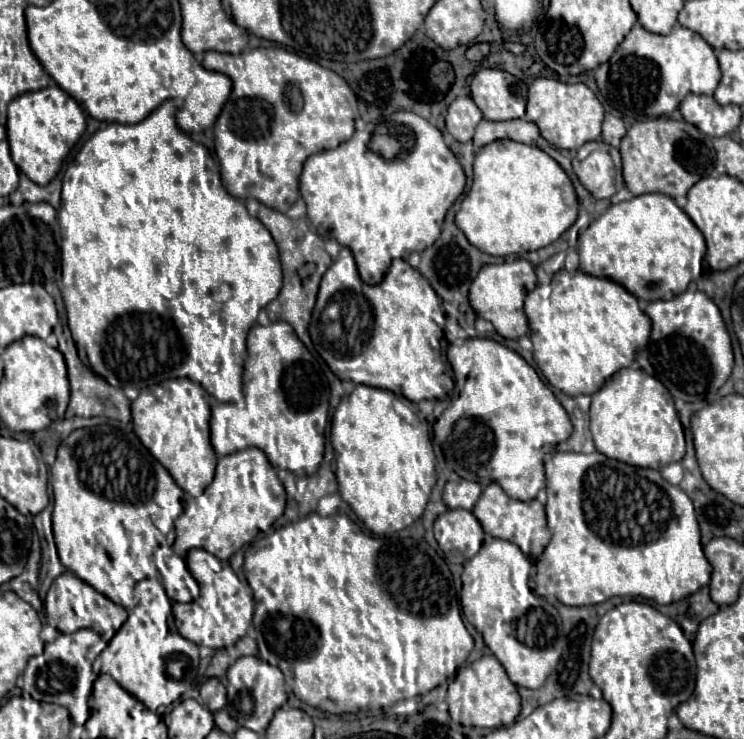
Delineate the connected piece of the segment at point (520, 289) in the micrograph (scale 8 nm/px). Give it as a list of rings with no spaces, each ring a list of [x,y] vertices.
[[[512,258],[502,264],[488,264],[482,266],[480,274],[472,281],[470,286],[470,304],[478,316],[492,322],[496,332],[504,338],[520,338],[530,332],[528,318],[524,314],[524,298],[530,290],[538,284],[534,266],[524,258]]]

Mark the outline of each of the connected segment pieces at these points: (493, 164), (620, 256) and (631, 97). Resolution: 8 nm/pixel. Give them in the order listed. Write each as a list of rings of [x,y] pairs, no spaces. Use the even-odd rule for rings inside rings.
[[[497,140],[488,146],[482,146],[475,156],[474,180],[456,214],[456,226],[460,226],[466,238],[474,246],[480,246],[480,250],[484,250],[486,254],[510,256],[552,244],[566,228],[574,224],[576,216],[578,200],[574,186],[554,158],[550,158],[538,146],[512,140]]]
[[[642,194],[628,202],[612,204],[600,218],[596,218],[588,230],[578,238],[580,268],[586,274],[612,278],[622,284],[628,292],[642,300],[674,298],[682,294],[690,282],[697,280],[703,271],[706,243],[696,224],[686,216],[682,208],[666,194]]]
[[[634,24],[610,58],[608,102],[622,116],[658,118],[674,112],[686,94],[714,94],[720,76],[712,46],[696,32],[676,24],[670,34],[660,36]]]

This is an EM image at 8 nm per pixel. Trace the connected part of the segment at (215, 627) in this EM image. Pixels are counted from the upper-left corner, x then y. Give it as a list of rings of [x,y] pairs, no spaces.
[[[192,548],[188,552],[186,564],[200,586],[200,596],[189,603],[173,604],[172,611],[178,632],[184,638],[196,642],[198,646],[204,644],[214,650],[236,644],[242,636],[246,636],[246,630],[252,622],[254,598],[248,584],[244,584],[234,574],[232,566],[226,560],[218,560],[216,556],[212,556],[202,548]]]

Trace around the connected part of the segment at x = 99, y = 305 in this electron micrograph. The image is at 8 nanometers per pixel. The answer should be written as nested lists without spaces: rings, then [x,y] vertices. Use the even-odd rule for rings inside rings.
[[[166,100],[138,124],[110,124],[104,130],[98,130],[82,146],[74,162],[64,172],[61,206],[59,210],[54,208],[56,216],[38,214],[38,218],[43,217],[43,222],[51,226],[55,242],[60,247],[62,278],[56,283],[64,296],[68,327],[76,342],[78,354],[86,366],[90,366],[98,376],[102,376],[108,384],[116,388],[124,388],[128,384],[134,388],[146,388],[150,384],[158,384],[174,376],[178,378],[184,376],[202,384],[202,388],[206,388],[206,392],[218,398],[220,402],[242,402],[244,400],[242,366],[246,358],[244,342],[246,342],[248,330],[258,318],[258,312],[278,296],[278,290],[282,286],[280,258],[278,258],[276,242],[272,234],[268,234],[266,226],[254,216],[250,216],[244,202],[230,196],[222,186],[218,162],[210,156],[210,152],[202,144],[194,142],[188,134],[184,134],[178,128],[176,110],[178,108],[174,100]]]

